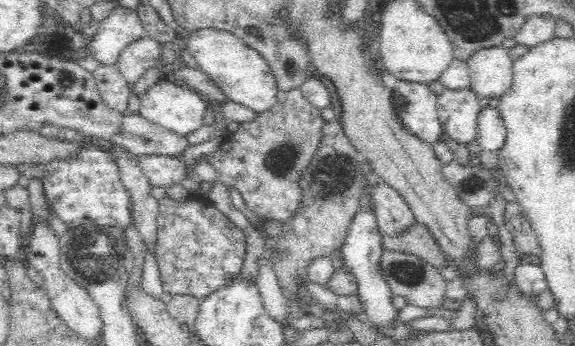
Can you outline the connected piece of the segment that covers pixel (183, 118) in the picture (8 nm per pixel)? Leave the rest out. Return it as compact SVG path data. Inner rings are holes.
M158 81L152 88L149 88L140 98L140 104L140 117L158 127L185 137L204 125L204 114L209 105L202 100L198 92L166 81Z

